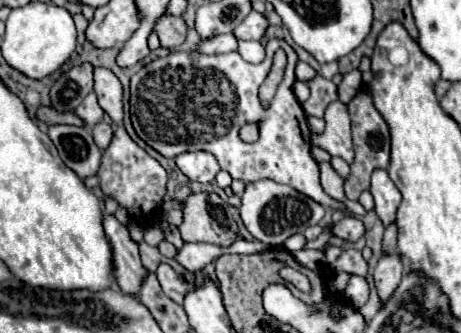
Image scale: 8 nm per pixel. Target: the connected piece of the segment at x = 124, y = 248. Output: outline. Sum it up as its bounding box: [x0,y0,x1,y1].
[102,214,144,296]

